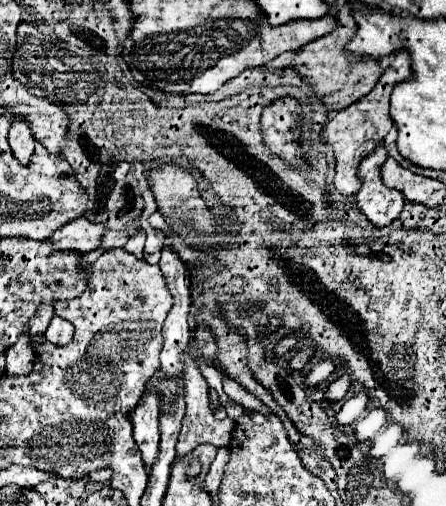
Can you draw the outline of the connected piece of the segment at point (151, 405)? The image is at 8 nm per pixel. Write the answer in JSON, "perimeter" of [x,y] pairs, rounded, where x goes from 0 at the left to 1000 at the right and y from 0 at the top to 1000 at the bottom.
{"perimeter":[[[330,773],[312,789],[294,816],[294,836],[298,868],[321,895],[321,915],[334,931],[357,895],[357,785],[343,773]]]}

